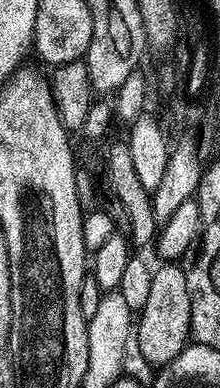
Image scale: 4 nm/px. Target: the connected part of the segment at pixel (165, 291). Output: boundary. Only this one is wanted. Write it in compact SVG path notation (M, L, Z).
M164 263L152 273L148 281L148 294L144 297L144 310L139 310L134 325L134 336L144 358L153 367L163 367L189 344L192 331L192 292L188 290L188 274L176 263Z

